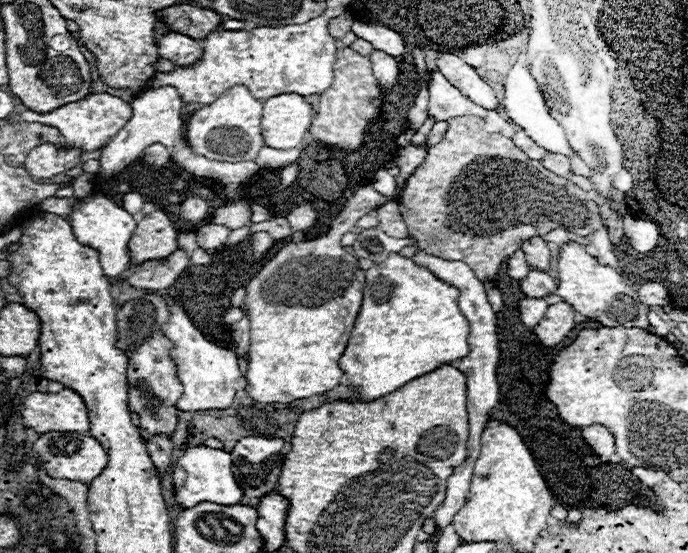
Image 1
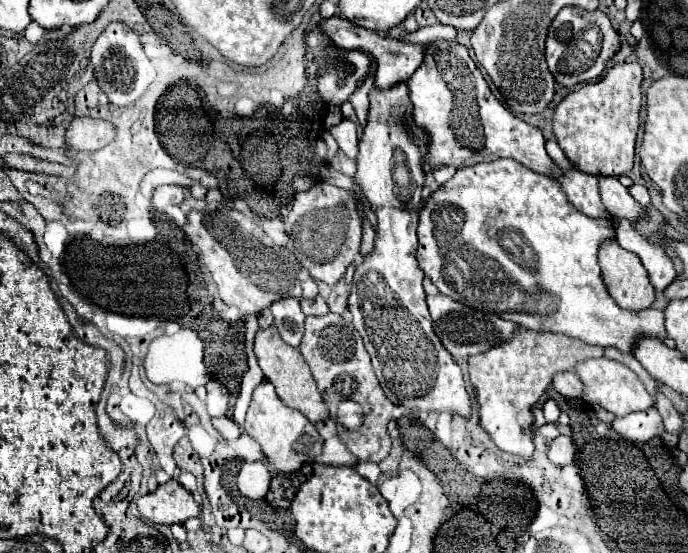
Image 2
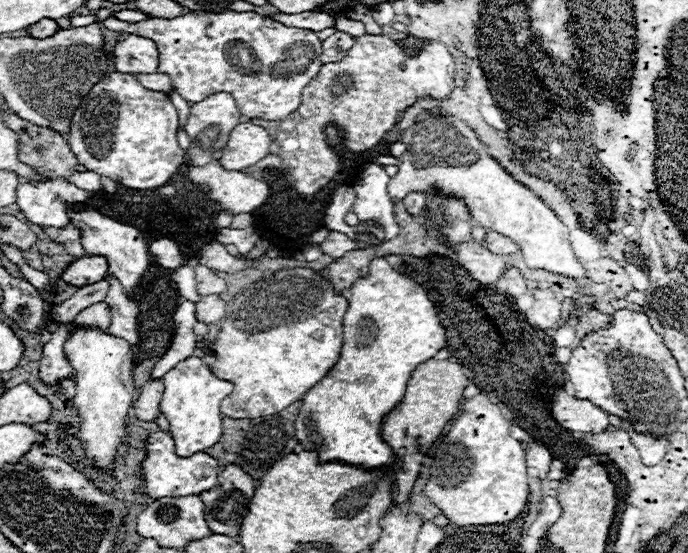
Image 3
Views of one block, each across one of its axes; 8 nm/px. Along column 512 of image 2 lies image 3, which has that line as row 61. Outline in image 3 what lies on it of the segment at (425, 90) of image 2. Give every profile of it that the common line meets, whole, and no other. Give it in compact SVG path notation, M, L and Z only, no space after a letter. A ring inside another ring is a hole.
M128 34L114 48L114 64L118 72L152 74L158 68L158 46L142 36Z

